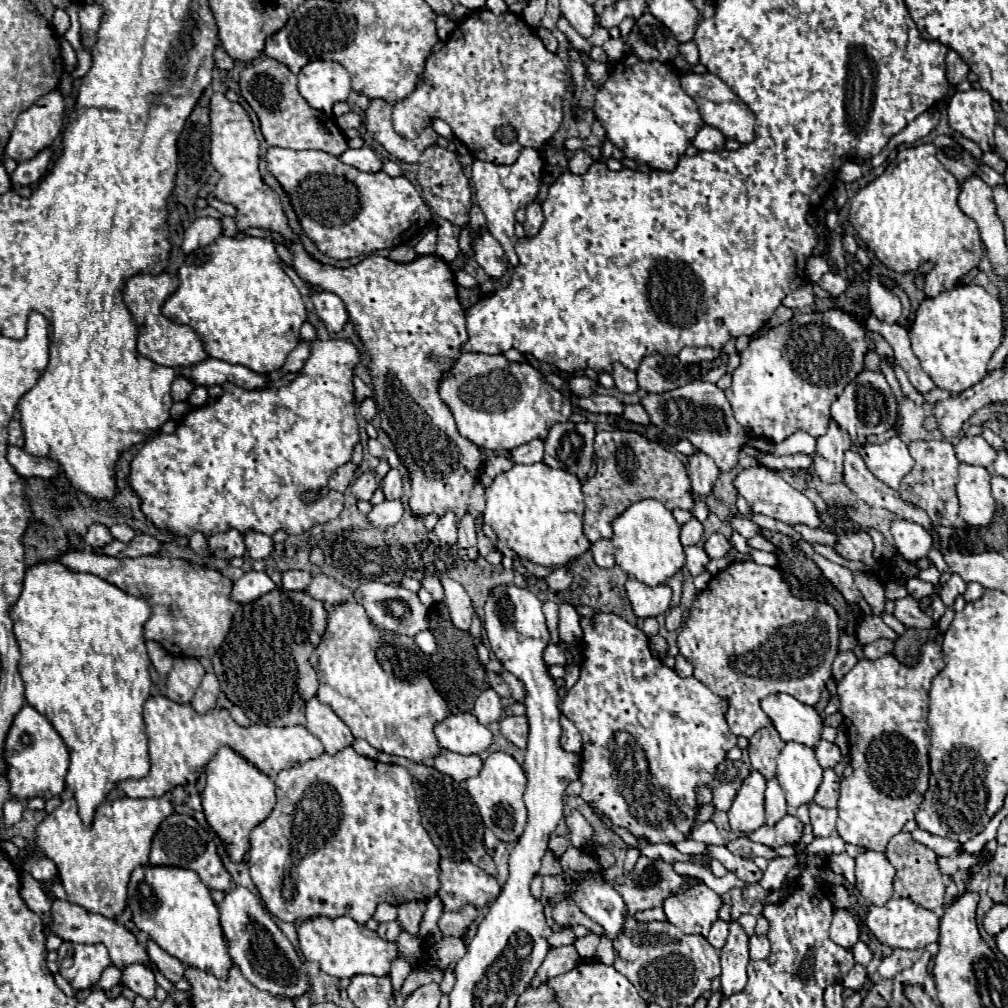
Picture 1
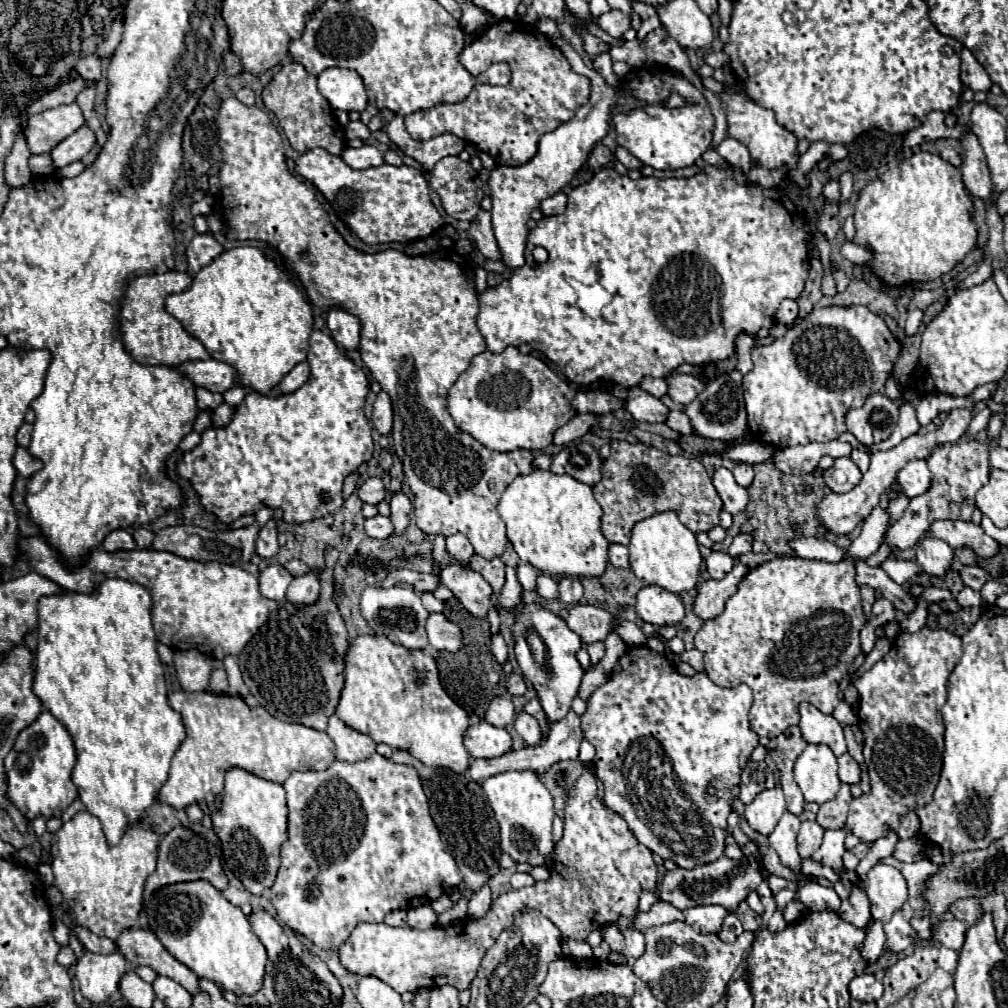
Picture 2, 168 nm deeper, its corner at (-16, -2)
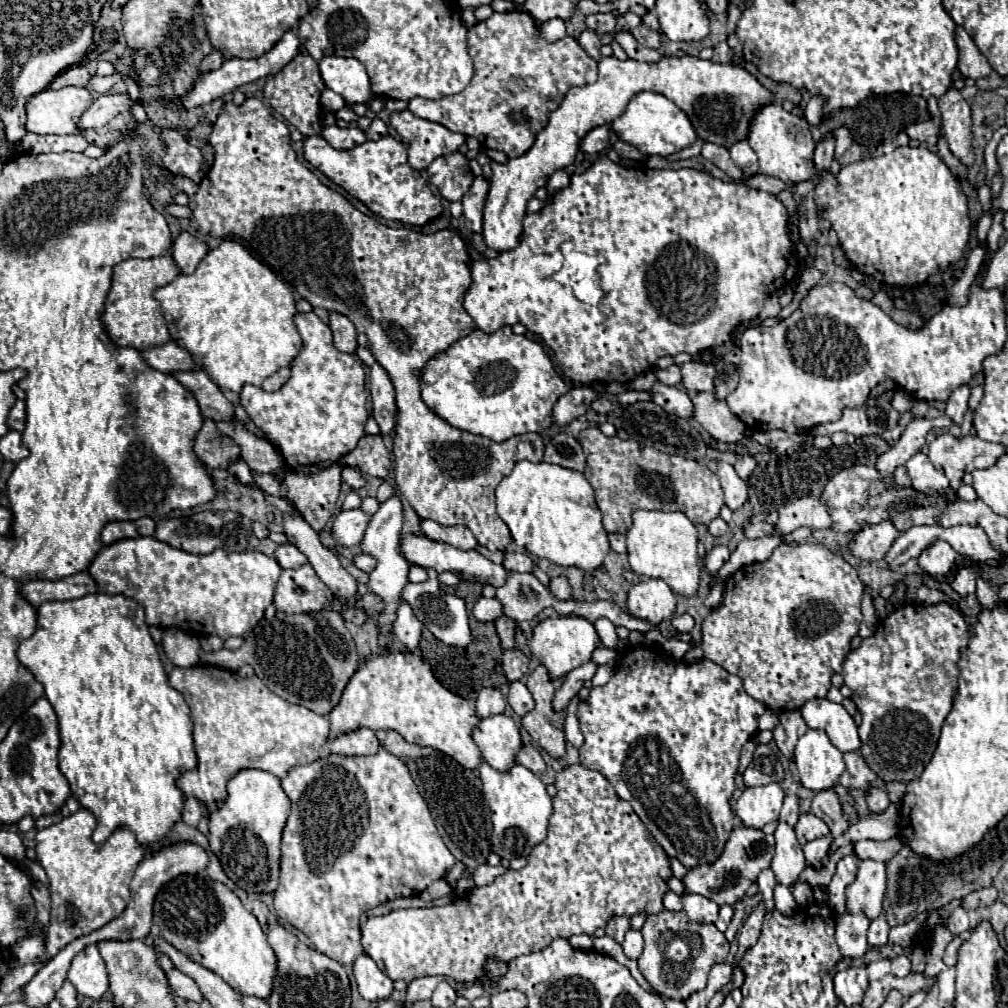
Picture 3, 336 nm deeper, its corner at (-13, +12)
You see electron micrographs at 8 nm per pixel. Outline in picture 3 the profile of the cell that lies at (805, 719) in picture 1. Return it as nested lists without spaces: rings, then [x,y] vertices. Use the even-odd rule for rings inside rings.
[[[811,698],[801,708],[801,716],[805,718],[809,728],[825,730],[841,752],[855,752],[861,746],[857,724],[847,714],[841,704],[833,704],[827,698]]]

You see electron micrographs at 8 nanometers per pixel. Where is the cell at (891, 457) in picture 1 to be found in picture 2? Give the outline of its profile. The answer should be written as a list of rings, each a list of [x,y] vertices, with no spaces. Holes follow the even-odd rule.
[[[912,460],[908,462],[896,476],[896,480],[902,486],[902,492],[906,496],[920,496],[928,490],[930,482],[932,482],[932,474],[926,466],[926,460]]]

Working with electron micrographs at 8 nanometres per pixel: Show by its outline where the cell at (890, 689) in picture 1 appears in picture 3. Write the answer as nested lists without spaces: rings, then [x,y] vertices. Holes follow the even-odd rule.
[[[907,604],[889,614],[877,632],[861,642],[861,646],[843,662],[843,680],[853,690],[853,702],[861,712],[861,756],[869,768],[883,782],[911,782],[919,778],[933,758],[941,726],[951,710],[953,694],[957,690],[959,670],[955,668],[959,660],[959,650],[965,648],[969,640],[969,624],[963,616],[949,604]]]

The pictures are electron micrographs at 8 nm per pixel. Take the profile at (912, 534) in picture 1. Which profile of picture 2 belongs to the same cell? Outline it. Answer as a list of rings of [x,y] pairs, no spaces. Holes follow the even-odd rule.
[[[924,538],[916,544],[916,562],[928,576],[944,578],[952,564],[952,558],[952,548],[938,538]]]

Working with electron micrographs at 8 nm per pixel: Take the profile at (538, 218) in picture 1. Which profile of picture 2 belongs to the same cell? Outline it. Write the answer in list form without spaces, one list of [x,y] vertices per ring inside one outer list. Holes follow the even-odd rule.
[[[558,192],[554,194],[552,198],[546,198],[542,204],[540,204],[540,210],[544,212],[544,216],[554,216],[558,212],[564,212],[566,210],[566,194],[564,192]]]

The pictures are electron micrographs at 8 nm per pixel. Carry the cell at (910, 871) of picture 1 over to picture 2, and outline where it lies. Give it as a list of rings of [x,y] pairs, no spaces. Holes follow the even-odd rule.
[[[964,898],[964,900],[956,900],[950,906],[950,912],[958,920],[964,920],[968,924],[974,924],[978,920],[978,916],[982,914],[982,908],[980,908],[980,902],[972,902],[972,898]]]

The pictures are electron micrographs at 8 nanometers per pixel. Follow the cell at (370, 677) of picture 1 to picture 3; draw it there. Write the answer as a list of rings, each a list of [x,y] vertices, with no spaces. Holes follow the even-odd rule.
[[[389,650],[371,654],[351,676],[339,704],[329,714],[329,738],[357,728],[395,730],[407,742],[437,748],[457,760],[463,768],[473,770],[481,762],[481,752],[471,738],[471,730],[477,726],[477,720],[475,710],[465,698],[449,692],[437,682],[431,666],[421,654]]]

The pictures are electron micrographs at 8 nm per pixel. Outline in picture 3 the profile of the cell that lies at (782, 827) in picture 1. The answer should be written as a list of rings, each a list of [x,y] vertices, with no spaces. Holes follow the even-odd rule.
[[[801,814],[799,822],[795,826],[795,834],[797,834],[799,844],[803,846],[809,840],[815,840],[815,838],[821,838],[821,836],[829,834],[829,828],[821,818],[817,818],[813,814]]]

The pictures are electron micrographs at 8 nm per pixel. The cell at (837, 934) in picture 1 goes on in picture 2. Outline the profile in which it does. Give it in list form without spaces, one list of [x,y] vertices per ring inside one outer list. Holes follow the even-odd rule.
[[[854,884],[852,892],[846,900],[842,900],[842,906],[838,908],[840,918],[844,918],[844,922],[850,922],[856,928],[866,928],[870,922],[870,902],[866,892]]]

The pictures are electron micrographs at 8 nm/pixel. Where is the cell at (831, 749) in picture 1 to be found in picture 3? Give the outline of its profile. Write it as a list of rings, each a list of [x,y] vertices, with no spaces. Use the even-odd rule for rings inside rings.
[[[845,752],[843,754],[843,762],[845,762],[845,772],[839,778],[839,784],[845,788],[861,788],[861,790],[869,790],[869,786],[879,784],[877,776],[869,770],[869,766],[865,764],[863,756],[859,752]]]

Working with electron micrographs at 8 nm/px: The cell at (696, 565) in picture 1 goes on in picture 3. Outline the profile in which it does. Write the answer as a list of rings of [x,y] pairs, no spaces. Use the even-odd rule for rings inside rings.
[[[715,546],[705,558],[705,566],[713,574],[721,568],[721,564],[725,564],[725,560],[729,560],[729,548],[727,546]]]

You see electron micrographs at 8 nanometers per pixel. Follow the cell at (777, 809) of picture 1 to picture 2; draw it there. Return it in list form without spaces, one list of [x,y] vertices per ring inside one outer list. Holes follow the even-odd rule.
[[[784,812],[784,816],[776,824],[774,832],[768,836],[770,846],[780,856],[780,862],[784,866],[788,866],[794,874],[800,874],[800,866],[802,866],[802,858],[800,858],[800,854],[796,850],[798,828],[800,828],[800,818],[790,814],[790,812]]]

